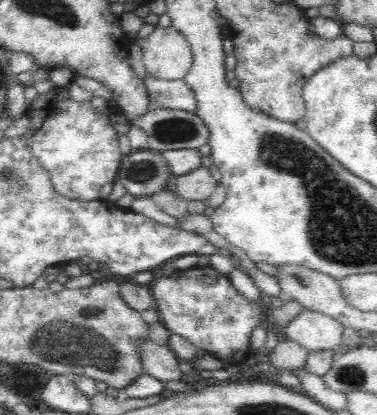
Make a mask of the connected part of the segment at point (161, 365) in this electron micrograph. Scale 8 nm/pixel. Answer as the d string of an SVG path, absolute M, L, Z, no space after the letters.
M147 337L140 340L138 351L143 373L162 382L181 379L179 359L167 346L158 345Z

